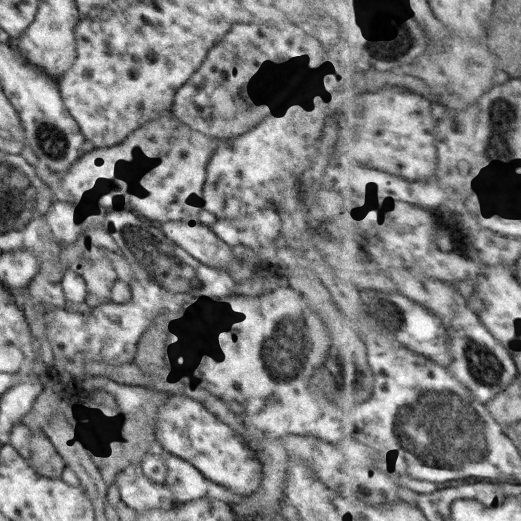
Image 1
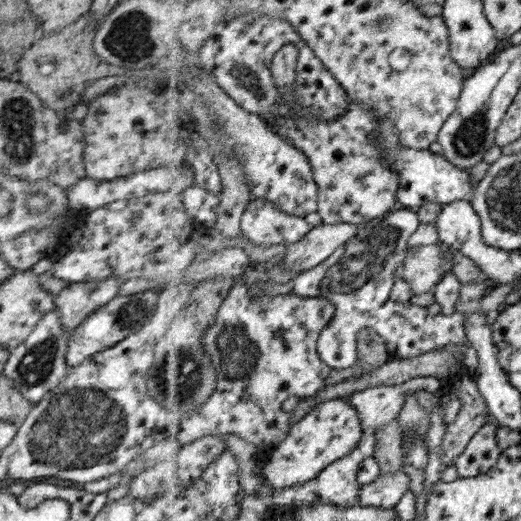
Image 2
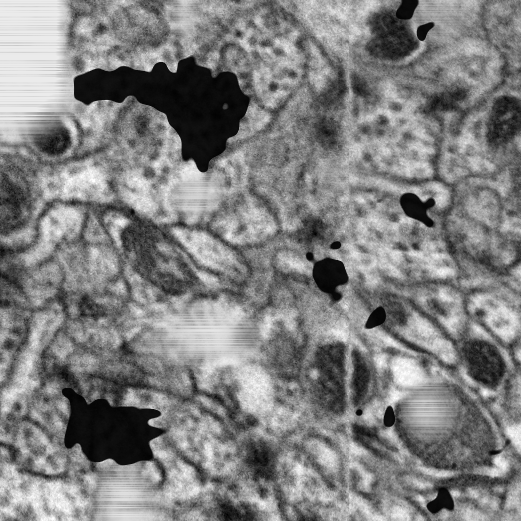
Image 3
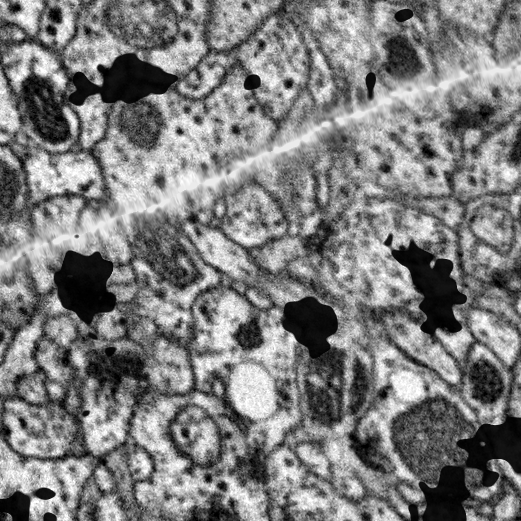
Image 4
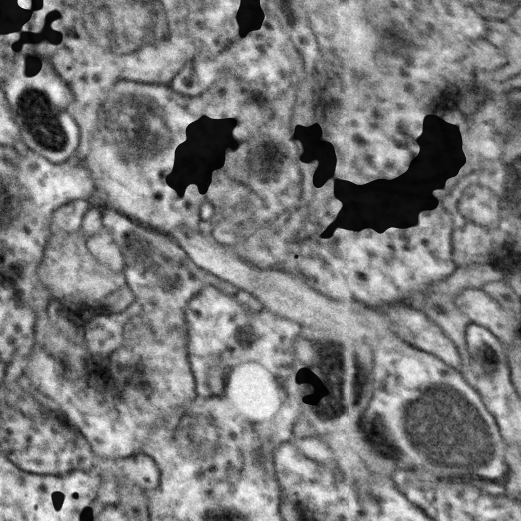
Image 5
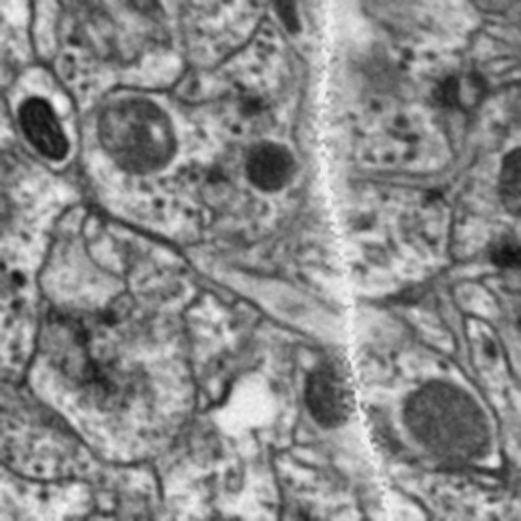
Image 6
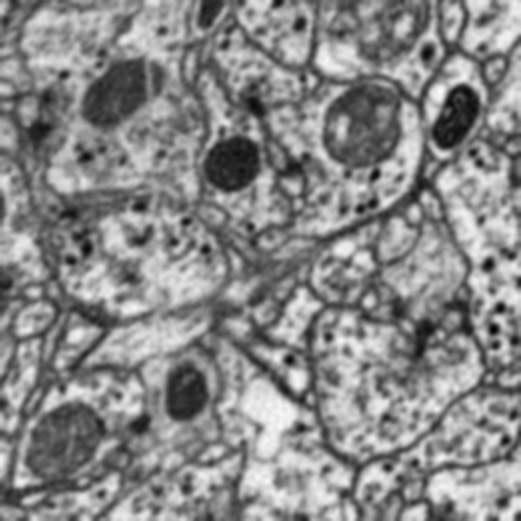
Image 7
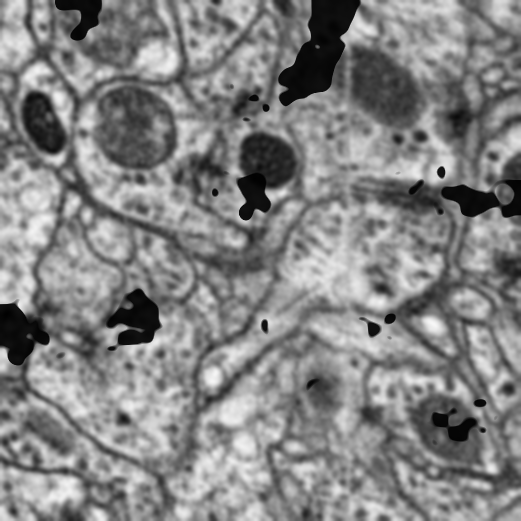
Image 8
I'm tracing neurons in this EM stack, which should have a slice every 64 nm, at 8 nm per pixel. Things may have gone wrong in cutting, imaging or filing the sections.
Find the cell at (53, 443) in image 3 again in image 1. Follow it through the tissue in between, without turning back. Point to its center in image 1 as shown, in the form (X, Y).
(42, 457)

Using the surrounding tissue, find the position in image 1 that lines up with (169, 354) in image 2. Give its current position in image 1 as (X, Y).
(351, 354)

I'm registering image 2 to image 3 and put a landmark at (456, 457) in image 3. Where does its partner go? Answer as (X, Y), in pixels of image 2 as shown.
(64, 457)

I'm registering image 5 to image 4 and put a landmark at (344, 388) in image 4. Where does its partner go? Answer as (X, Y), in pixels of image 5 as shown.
(345, 380)

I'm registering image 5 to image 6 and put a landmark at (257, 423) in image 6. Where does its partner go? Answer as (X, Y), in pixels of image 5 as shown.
(256, 415)

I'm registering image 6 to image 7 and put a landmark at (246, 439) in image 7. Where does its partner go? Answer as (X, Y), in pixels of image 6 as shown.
(267, 443)

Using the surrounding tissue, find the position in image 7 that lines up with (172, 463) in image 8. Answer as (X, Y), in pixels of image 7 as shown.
(341, 463)

